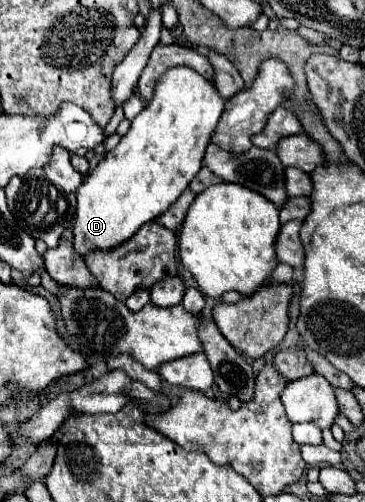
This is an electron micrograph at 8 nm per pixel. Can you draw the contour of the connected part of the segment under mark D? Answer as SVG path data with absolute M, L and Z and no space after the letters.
M174 67L158 81L152 103L136 115L128 133L120 139L114 147L114 159L110 153L84 177L78 187L78 205L76 205L76 221L74 221L74 251L78 257L86 257L92 251L110 251L120 243L128 241L136 231L166 213L166 209L184 193L190 181L196 177L198 169L202 167L206 145L216 129L216 123L222 115L224 99L218 95L216 87L206 81L200 73L192 71L190 67Z

